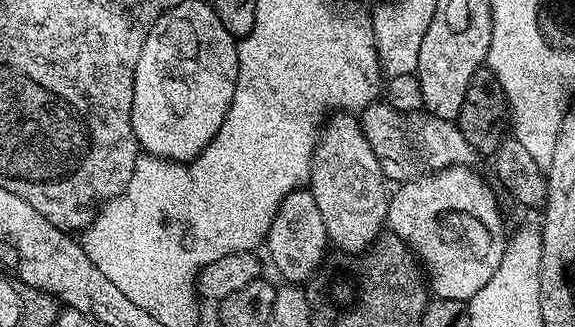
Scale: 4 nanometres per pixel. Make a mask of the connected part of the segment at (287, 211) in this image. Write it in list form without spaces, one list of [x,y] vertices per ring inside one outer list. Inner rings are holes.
[[[301,188],[284,197],[268,229],[267,246],[268,254],[285,283],[304,284],[316,273],[329,253],[330,243],[326,224],[322,224],[322,212],[318,212],[318,203],[311,189]]]

